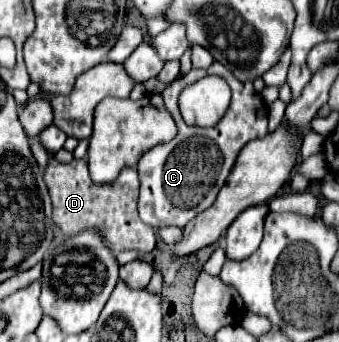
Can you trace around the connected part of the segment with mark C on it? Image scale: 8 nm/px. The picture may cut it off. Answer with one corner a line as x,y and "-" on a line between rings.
217,61
209,69
191,69
187,77
207,77
207,75
219,75
231,87
231,105
223,115
223,119
209,129
187,125
179,113
179,105
175,97
175,93
181,93
183,89
183,79
175,79
163,91
163,99
167,109
171,109
179,133
169,143
149,149
139,159
139,167
137,167
141,181
139,217
143,223
151,225
153,229
161,229
169,225
183,227
189,221
193,221
199,213
209,209
217,199
217,193
223,187
229,171
233,169
243,145
267,135
267,115
265,115
267,105
253,89
253,83
237,81
231,75
231,71

